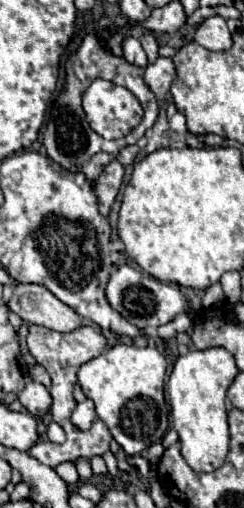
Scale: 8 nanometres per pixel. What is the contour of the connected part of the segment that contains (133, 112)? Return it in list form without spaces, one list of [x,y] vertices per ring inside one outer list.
[[[101,78],[91,84],[91,94],[83,94],[83,110],[89,126],[107,140],[129,134],[143,116],[139,100],[127,88]]]

